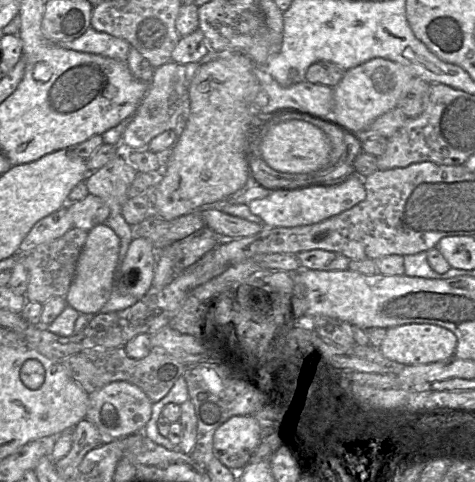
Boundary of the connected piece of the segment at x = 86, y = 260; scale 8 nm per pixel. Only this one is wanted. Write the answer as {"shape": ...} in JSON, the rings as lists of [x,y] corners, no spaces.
{"shape":[[[105,223],[96,225],[87,232],[86,242],[77,261],[75,275],[65,295],[67,306],[80,314],[96,315],[100,313],[114,291],[114,276],[119,264],[120,238]]]}

